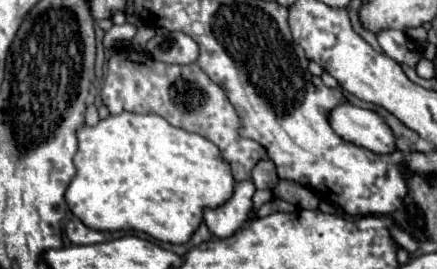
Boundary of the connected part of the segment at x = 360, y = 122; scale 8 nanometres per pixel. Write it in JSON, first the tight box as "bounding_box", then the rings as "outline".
{"bounding_box":[328,103,396,153],"outline":[[[340,103],[336,105],[330,113],[328,113],[328,121],[330,121],[330,127],[346,141],[354,143],[354,145],[360,145],[360,147],[366,147],[374,153],[390,153],[396,149],[396,139],[394,139],[394,133],[392,129],[378,117],[376,111],[372,109],[362,109],[362,107],[356,107],[352,103]]]}

